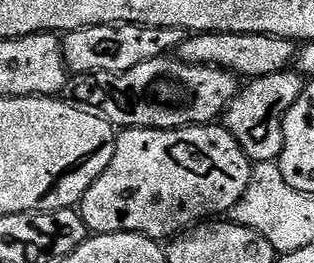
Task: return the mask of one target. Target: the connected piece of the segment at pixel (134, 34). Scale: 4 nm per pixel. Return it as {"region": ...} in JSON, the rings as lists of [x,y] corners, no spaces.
{"region":[[[94,25],[72,29],[62,38],[63,58],[68,70],[77,73],[124,73],[140,63],[149,63],[149,59],[166,57],[174,54],[182,41],[189,36],[188,30],[177,27],[149,27],[148,25]]]}

